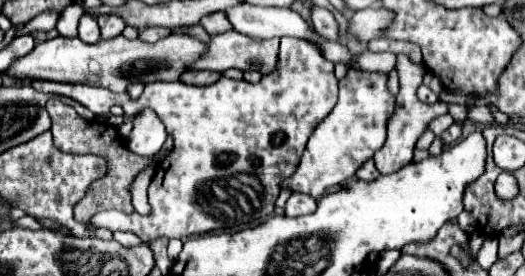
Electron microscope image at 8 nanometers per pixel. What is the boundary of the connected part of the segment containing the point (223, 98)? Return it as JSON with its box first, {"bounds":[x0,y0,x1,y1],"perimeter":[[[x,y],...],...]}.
{"bounds":[32,37,338,241],"perimeter":[[[282,37],[280,39],[280,55],[276,69],[268,75],[262,75],[258,83],[248,81],[236,81],[222,77],[210,87],[192,87],[184,85],[180,81],[158,81],[144,87],[144,93],[138,101],[130,101],[126,93],[110,93],[106,89],[90,87],[90,85],[64,85],[54,81],[32,81],[32,87],[42,93],[52,95],[64,95],[78,103],[82,103],[86,109],[90,109],[94,115],[106,115],[110,113],[113,105],[120,105],[125,115],[133,118],[142,107],[152,107],[160,119],[164,121],[168,133],[174,135],[174,149],[172,153],[158,165],[158,171],[148,187],[148,201],[150,201],[150,215],[138,215],[138,213],[122,213],[122,211],[102,211],[94,215],[92,223],[98,227],[106,227],[110,231],[130,231],[138,235],[142,241],[154,241],[158,237],[188,237],[188,235],[200,235],[206,231],[218,231],[224,227],[224,221],[216,219],[214,215],[206,213],[196,199],[196,191],[206,181],[216,179],[228,179],[236,173],[254,173],[262,183],[262,199],[266,215],[272,213],[274,201],[280,193],[280,181],[290,177],[294,169],[298,167],[298,161],[302,157],[302,151],[306,147],[308,137],[316,129],[316,125],[334,109],[336,97],[338,97],[338,79],[334,77],[334,63],[328,59],[322,59],[318,55],[318,47],[310,47],[306,39],[294,39],[294,37]]]}

